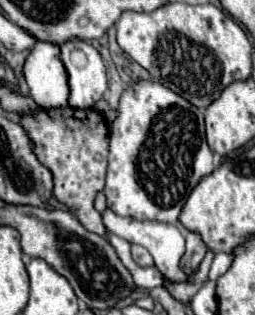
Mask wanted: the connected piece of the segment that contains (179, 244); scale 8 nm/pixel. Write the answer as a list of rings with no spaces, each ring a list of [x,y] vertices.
[[[112,210],[102,212],[102,220],[104,220],[104,226],[106,226],[112,234],[116,234],[116,236],[128,240],[130,244],[140,244],[140,246],[144,246],[144,248],[152,254],[156,268],[160,270],[160,274],[162,274],[166,280],[170,280],[170,282],[188,282],[188,274],[186,274],[186,272],[182,270],[182,266],[180,266],[182,254],[186,252],[186,246],[184,246],[186,240],[184,240],[182,232],[180,232],[174,224],[150,222],[150,220],[142,222],[142,220],[134,220],[134,218],[122,218],[122,216],[114,214]]]

